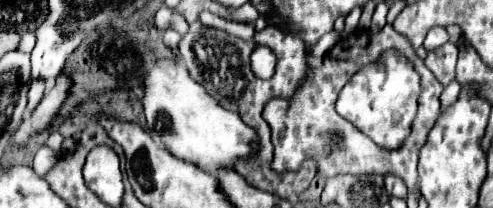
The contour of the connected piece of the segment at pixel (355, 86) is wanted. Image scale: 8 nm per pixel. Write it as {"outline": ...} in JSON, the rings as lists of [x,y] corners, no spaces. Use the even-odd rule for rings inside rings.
{"outline":[[[388,51],[382,61],[370,63],[360,69],[340,91],[336,101],[336,111],[356,125],[358,131],[368,135],[376,145],[384,149],[398,149],[402,141],[410,135],[410,123],[416,115],[416,99],[420,95],[420,77],[412,65]]]}

